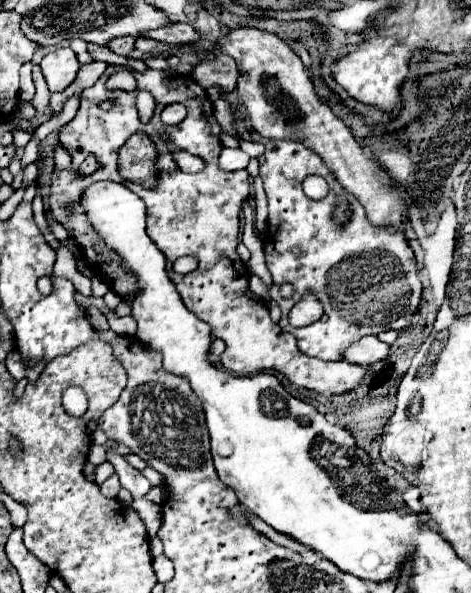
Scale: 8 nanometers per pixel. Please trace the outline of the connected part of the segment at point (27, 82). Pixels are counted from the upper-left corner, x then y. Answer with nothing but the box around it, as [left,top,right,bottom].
[19,62,35,100]

